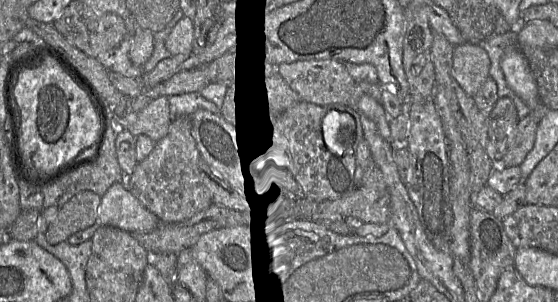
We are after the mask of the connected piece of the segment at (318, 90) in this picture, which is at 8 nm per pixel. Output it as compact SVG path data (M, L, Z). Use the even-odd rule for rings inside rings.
M306 60L281 64L278 72L302 101L320 106L331 104L347 106L355 85L355 80L348 73L345 64L336 60Z

